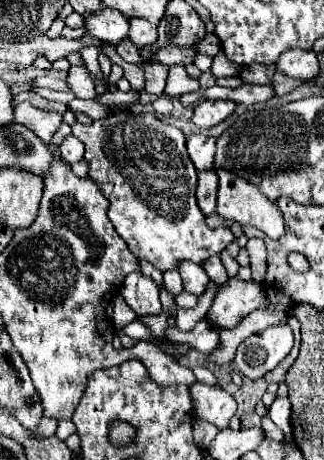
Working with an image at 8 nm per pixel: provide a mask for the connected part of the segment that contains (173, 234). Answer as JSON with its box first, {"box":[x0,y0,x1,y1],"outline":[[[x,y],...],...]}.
{"box":[72,111,236,271],"outline":[[[124,111],[90,125],[76,121],[72,135],[86,145],[84,159],[90,163],[90,179],[96,181],[102,195],[110,201],[108,219],[136,257],[148,259],[160,271],[178,269],[182,261],[202,265],[206,259],[220,255],[236,239],[228,227],[212,229],[204,223],[204,213],[196,205],[196,169],[186,153],[186,137],[178,127],[162,123],[152,113]]]}

